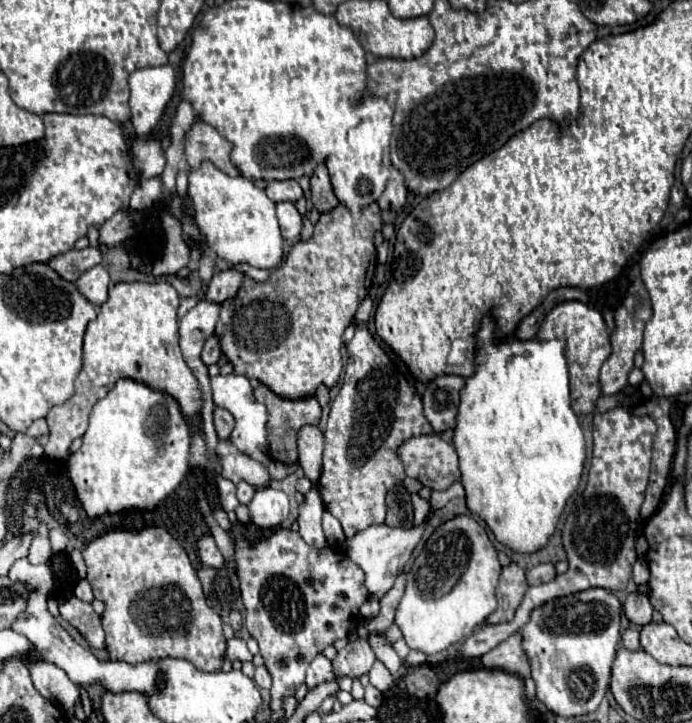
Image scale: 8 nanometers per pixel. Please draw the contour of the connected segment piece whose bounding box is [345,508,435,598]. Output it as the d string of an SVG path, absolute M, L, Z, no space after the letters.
M431 508L427 518L423 520L423 524L419 524L419 526L413 526L413 528L391 528L387 524L379 524L379 526L369 526L369 528L357 532L353 538L347 540L347 544L345 544L347 556L365 572L365 576L367 576L365 586L371 592L373 598L383 598L387 594L387 590L393 586L395 578L401 574L401 570L409 562L417 542L421 540L429 518L433 518L433 516L435 516L435 510Z

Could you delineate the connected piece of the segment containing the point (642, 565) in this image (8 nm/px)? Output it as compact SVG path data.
M639 558L639 560L635 562L635 566L633 566L633 580L635 580L637 586L649 582L649 568L647 568L645 558Z

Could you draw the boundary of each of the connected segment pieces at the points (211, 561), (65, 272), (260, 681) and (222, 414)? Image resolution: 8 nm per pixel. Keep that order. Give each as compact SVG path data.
M205 536L199 540L199 558L209 568L223 568L225 566L223 556L221 556L221 552L211 536Z
M87 246L83 250L69 250L65 252L65 256L53 256L53 260L49 260L49 266L65 280L75 282L85 270L93 268L95 264L101 262L101 252L99 248Z
M259 666L259 668L255 668L255 676L253 676L253 680L255 680L255 684L259 686L259 688L271 688L271 676L269 676L269 670L265 668L265 666Z
M215 408L213 412L213 422L215 422L215 430L217 436L221 440L229 438L229 432L233 432L233 416L229 412L225 412L223 408Z

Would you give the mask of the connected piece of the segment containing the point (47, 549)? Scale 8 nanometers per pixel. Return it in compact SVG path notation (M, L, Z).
M45 534L45 536L39 536L39 538L35 536L33 542L31 542L27 560L29 560L31 564L45 564L45 562L49 562L51 554L53 554L53 550L51 550L51 544L49 544L47 534Z

